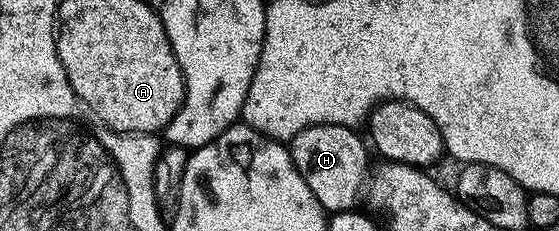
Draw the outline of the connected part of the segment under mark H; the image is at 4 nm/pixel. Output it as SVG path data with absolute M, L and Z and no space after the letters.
M308 126L303 128L288 143L287 149L299 176L307 180L307 188L315 192L319 204L326 212L340 212L342 210L352 210L358 204L357 193L362 193L363 181L367 176L367 166L365 170L365 146L361 143L361 138L357 135L356 129L347 126Z

